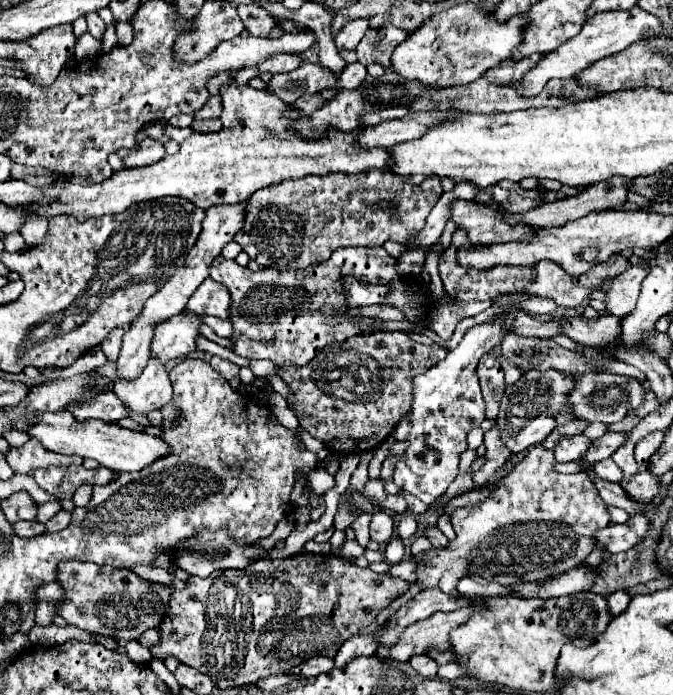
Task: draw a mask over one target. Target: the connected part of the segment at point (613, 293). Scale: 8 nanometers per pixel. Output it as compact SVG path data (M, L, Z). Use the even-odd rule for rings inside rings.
M632 266L630 270L622 272L620 276L616 276L610 284L610 288L606 290L606 312L618 318L624 318L626 314L630 314L636 306L638 294L640 294L640 284L646 278L648 270L640 268L640 266Z

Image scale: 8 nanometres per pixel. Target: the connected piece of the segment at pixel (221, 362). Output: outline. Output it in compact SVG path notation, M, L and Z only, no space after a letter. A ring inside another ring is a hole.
M212 356L212 360L210 360L210 366L214 368L214 370L218 370L234 388L238 388L240 386L240 378L238 378L238 366L234 364L234 362L230 362L230 360L224 360L224 358L218 358L218 356Z

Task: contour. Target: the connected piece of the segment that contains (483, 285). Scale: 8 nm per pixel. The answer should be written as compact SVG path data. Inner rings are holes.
M456 230L450 248L440 255L438 261L438 271L446 294L450 294L450 298L456 300L492 300L500 294L508 294L508 292L522 292L526 290L532 280L534 280L534 268L530 266L494 266L492 270L466 270L462 266L458 266L456 262L456 250L458 246L472 246L466 240L466 232L464 230Z

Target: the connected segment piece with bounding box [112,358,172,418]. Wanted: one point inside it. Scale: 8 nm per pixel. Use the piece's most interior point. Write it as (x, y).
(152, 390)

